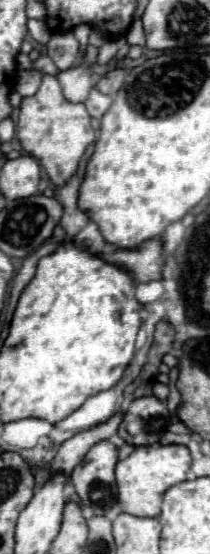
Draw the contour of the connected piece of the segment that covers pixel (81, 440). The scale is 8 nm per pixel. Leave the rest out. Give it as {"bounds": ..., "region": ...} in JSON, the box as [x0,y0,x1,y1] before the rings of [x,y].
{"bounds":[50,412,124,476],"region":[[[116,412],[108,422],[98,424],[98,426],[94,426],[94,428],[90,428],[90,430],[78,432],[78,434],[74,434],[70,440],[66,440],[66,442],[60,446],[60,450],[58,450],[58,454],[56,454],[54,462],[52,462],[50,476],[56,474],[56,470],[64,470],[64,474],[70,474],[70,472],[84,460],[86,452],[88,452],[96,442],[108,440],[108,438],[112,438],[112,436],[116,434],[116,430],[118,430],[118,426],[120,426],[120,422],[122,422],[122,416],[124,416],[122,412]]]}

